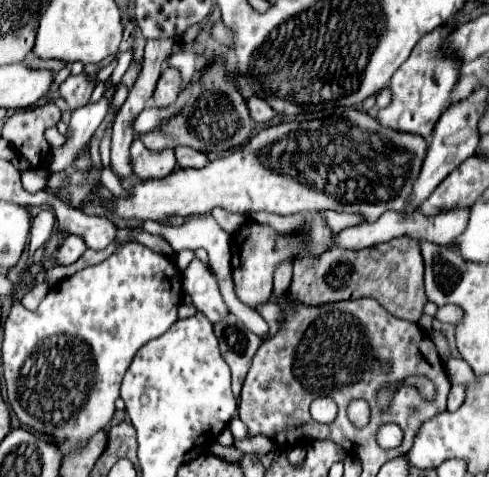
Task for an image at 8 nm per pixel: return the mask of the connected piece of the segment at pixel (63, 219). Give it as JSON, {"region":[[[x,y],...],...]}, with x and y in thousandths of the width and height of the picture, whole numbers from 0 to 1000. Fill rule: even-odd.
{"region":[[[106,409],[106,430],[115,442],[119,476],[106,488],[106,497],[94,505],[94,530],[86,541],[86,553],[115,526],[127,493],[164,493],[172,501],[172,509],[192,526],[217,522],[233,505],[237,472],[221,455],[184,455],[184,451],[168,447],[164,438],[147,438],[147,434],[131,430],[110,409]]]}

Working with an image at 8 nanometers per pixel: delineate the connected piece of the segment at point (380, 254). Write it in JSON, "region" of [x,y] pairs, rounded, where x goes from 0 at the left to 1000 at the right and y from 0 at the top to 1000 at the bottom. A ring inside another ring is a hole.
{"region":[[[822,493],[740,526],[703,526],[683,518],[654,543],[613,543],[601,551],[601,585],[585,623],[589,639],[663,639],[703,627],[761,623],[814,669],[855,677],[875,631],[867,618],[867,551],[859,514],[851,501]]]}

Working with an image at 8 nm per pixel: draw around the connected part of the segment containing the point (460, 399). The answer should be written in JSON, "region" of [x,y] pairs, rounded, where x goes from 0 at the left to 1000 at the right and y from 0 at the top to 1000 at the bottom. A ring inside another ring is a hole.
{"region":[[[924,807],[916,824],[916,862],[933,862],[953,836],[953,807]]]}

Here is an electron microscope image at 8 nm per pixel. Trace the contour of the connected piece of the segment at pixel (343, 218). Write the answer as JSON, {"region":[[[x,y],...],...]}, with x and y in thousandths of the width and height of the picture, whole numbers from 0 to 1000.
{"region":[[[663,442],[663,455],[679,480],[703,480],[716,472],[732,472],[744,463],[744,451],[732,447],[687,447],[687,442]]]}

